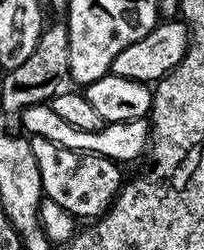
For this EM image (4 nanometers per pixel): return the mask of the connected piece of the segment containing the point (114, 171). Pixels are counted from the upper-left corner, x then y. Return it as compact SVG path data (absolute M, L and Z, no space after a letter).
M42 138L32 139L32 144L35 152L35 164L39 164L39 176L41 177L41 188L44 197L50 198L59 204L66 213L77 220L81 220L81 218L96 220L113 205L113 200L123 185L122 167L118 163L112 162L110 158L100 158L97 154L87 154L80 150L68 150L59 144L51 144L51 140L43 140Z

